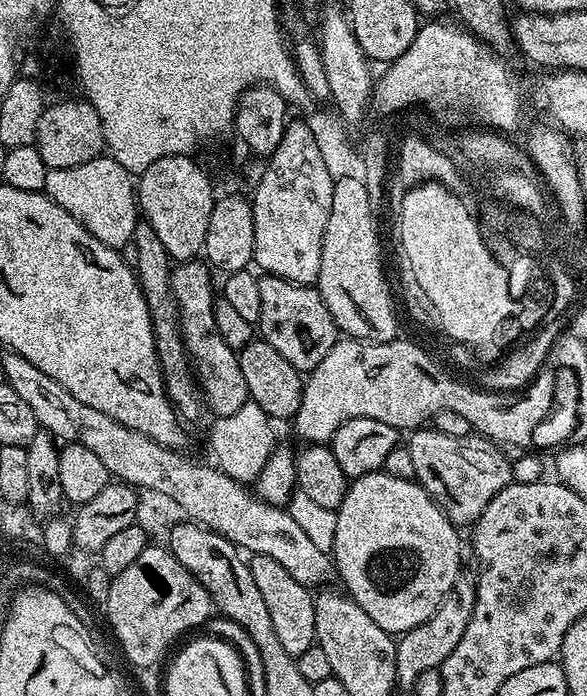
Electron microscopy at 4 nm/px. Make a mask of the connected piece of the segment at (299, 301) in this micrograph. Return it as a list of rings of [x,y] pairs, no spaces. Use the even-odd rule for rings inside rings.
[[[268,276],[259,289],[260,318],[258,321],[259,335],[278,354],[286,358],[295,371],[307,374],[330,354],[330,350],[336,345],[338,331],[326,302],[320,296],[319,287],[314,286],[310,292],[300,292],[303,284],[291,284],[289,280],[280,280],[276,276]]]

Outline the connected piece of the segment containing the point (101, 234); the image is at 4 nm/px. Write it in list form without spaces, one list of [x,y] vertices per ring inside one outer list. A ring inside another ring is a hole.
[[[111,154],[69,168],[49,168],[43,193],[62,206],[98,240],[123,250],[133,239],[138,221],[138,192],[133,177]]]

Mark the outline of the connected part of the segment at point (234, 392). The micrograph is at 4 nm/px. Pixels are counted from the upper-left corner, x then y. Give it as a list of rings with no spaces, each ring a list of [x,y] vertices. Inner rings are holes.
[[[200,260],[183,261],[171,269],[170,282],[172,290],[178,290],[177,294],[192,296],[194,292],[198,292],[196,294],[198,298],[202,294],[202,302],[196,302],[196,304],[192,304],[192,308],[190,306],[186,308],[186,320],[180,324],[180,332],[188,354],[194,359],[202,396],[204,394],[213,413],[212,416],[220,418],[234,414],[250,400],[250,397],[246,380],[242,377],[237,353],[228,347],[219,334],[210,333],[206,328],[206,324],[215,324],[215,322],[210,322],[210,320],[215,320],[215,318],[210,318],[210,309],[215,305],[216,296],[208,296],[209,290],[214,286],[206,286],[206,281],[211,278],[212,272],[207,263]],[[204,332],[208,335],[204,336]]]

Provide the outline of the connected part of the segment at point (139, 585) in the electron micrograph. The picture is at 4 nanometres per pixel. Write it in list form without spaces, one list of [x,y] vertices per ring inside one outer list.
[[[150,546],[122,570],[122,574],[112,577],[110,586],[110,598],[106,605],[108,611],[108,624],[116,635],[118,643],[124,647],[124,652],[129,665],[137,664],[140,668],[148,668],[156,664],[164,656],[164,651],[179,638],[183,632],[196,628],[205,623],[213,615],[214,605],[211,594],[188,572],[186,566],[182,565],[169,552],[167,547]]]

